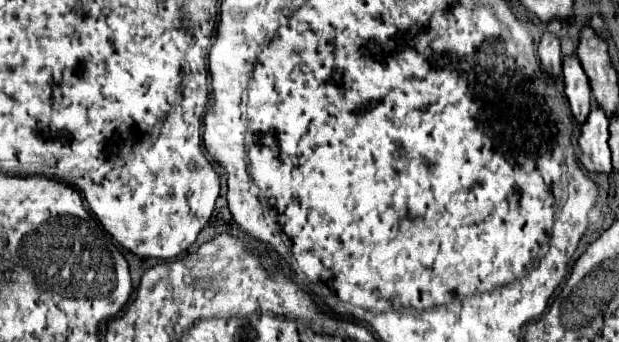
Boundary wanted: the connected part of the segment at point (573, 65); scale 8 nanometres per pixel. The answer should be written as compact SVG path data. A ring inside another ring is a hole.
M570 54L570 56L564 56L562 60L562 68L564 68L564 86L566 86L566 96L570 100L570 106L572 106L572 114L574 118L582 124L590 112L590 82L588 82L588 76L576 56Z

